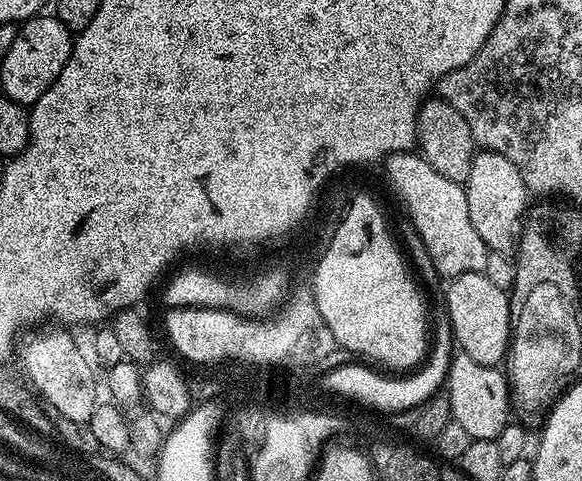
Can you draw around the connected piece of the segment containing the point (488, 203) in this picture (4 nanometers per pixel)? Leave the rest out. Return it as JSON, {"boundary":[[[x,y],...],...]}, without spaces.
{"boundary":[[[480,150],[473,161],[473,169],[469,169],[463,192],[465,201],[469,201],[469,218],[473,221],[473,229],[477,229],[487,250],[511,255],[519,246],[525,224],[523,214],[527,211],[529,198],[525,181],[521,181],[521,173],[517,173],[517,165],[501,153]]]}

